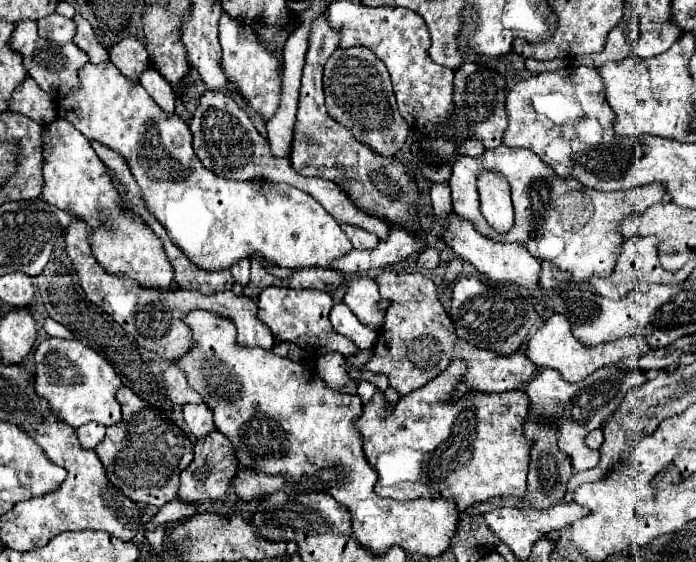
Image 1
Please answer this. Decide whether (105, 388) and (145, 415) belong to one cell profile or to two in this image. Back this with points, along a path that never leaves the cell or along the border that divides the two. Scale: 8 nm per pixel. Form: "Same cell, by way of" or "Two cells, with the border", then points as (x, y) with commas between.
Two cells, with the border (106, 427), (118, 424), (121, 421), (122, 408), (119, 402), (117, 402), (115, 394), (118, 390), (118, 387), (121, 387), (122, 385)

